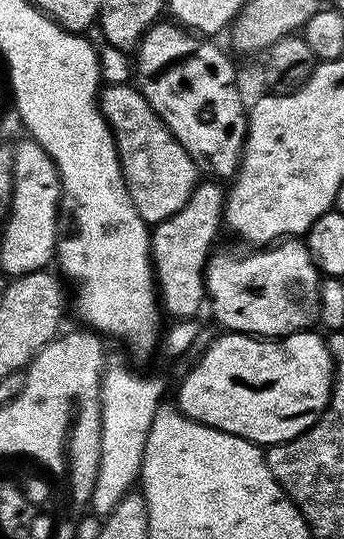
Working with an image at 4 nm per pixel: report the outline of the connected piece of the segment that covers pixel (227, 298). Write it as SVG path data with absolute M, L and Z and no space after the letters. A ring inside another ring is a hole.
M282 239L268 247L257 247L253 253L240 257L237 253L214 252L205 266L205 288L207 301L213 304L213 313L222 326L230 333L247 333L262 339L280 339L292 333L304 333L316 326L321 311L322 274L311 259L311 251L301 239Z

